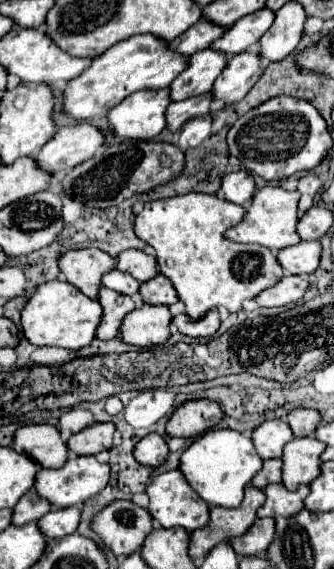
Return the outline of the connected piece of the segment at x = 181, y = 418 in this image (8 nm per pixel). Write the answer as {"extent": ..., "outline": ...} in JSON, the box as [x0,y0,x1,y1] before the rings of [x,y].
{"extent":[166,400,222,438],"outline":[[[186,400],[174,410],[166,424],[168,436],[194,438],[222,420],[222,408],[212,400]]]}

